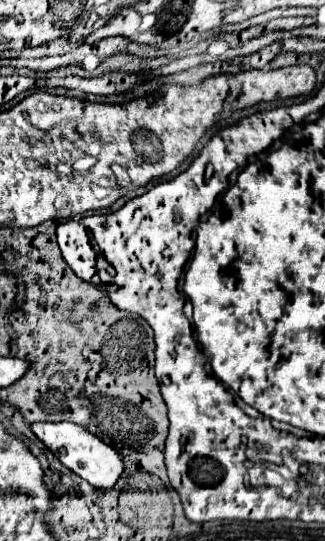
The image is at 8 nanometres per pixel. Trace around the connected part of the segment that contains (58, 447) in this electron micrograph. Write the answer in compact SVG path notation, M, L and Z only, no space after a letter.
M33 423L33 433L51 449L65 467L69 467L73 473L77 473L81 479L85 479L95 489L111 489L115 487L117 479L123 473L123 457L119 455L119 449L105 443L97 435L89 433L85 427L79 427L75 423Z

